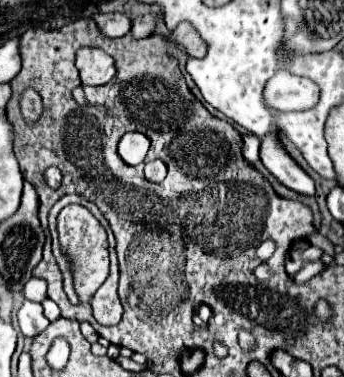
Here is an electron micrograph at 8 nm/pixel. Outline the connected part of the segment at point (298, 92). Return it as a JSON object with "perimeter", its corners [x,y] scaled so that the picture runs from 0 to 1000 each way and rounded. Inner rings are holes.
{"perimeter":[[[799,188],[799,199],[770,220],[765,263],[776,284],[799,294],[881,294],[922,279],[927,231],[892,204],[863,204],[840,188]]]}

